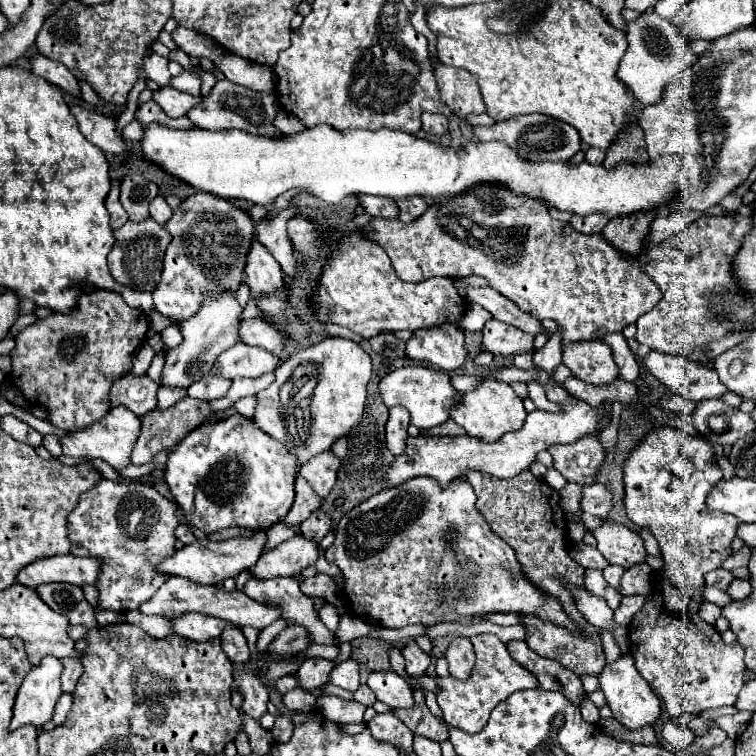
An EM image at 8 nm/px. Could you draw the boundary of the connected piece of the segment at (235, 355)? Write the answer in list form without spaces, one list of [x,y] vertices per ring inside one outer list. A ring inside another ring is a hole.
[[[237,343],[217,357],[211,373],[225,379],[259,377],[267,371],[275,371],[277,365],[279,365],[279,357],[271,355],[269,351],[249,347],[245,343]]]

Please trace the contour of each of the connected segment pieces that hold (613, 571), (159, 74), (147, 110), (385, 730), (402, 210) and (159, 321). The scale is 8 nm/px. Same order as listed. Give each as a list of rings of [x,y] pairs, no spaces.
[[[609,565],[607,569],[603,569],[603,577],[605,577],[605,581],[613,587],[613,589],[619,589],[621,587],[621,577],[623,577],[623,567],[619,567],[619,565]]]
[[[147,51],[145,57],[143,57],[143,69],[147,73],[147,77],[151,81],[155,81],[157,85],[169,85],[169,79],[171,79],[171,73],[167,71],[167,59],[153,53],[153,51]]]
[[[147,101],[143,103],[137,111],[135,111],[135,119],[141,123],[141,127],[149,125],[149,123],[157,123],[157,125],[165,125],[171,129],[181,129],[181,123],[191,123],[187,117],[179,117],[179,119],[171,119],[165,117],[165,113],[161,113],[161,107],[155,101]]]
[[[391,711],[385,713],[377,713],[369,723],[367,723],[369,731],[373,733],[375,739],[379,741],[389,741],[395,747],[405,749],[405,753],[409,755],[413,751],[411,741],[413,741],[413,733],[409,733],[409,729],[405,727],[405,723],[397,721],[397,715]]]
[[[405,197],[405,199],[397,201],[397,207],[399,207],[399,219],[409,223],[427,209],[427,203],[423,197]]]
[[[152,311],[148,317],[151,327],[158,333],[161,333],[165,328],[172,325],[169,318],[161,316],[161,314],[156,311]]]

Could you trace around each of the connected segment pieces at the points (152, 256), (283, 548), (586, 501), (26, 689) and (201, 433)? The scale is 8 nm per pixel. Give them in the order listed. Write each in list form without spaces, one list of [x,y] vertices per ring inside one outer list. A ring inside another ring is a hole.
[[[145,219],[139,223],[127,221],[121,229],[115,229],[113,235],[115,235],[115,245],[107,257],[113,279],[137,291],[153,291],[153,287],[159,283],[165,249],[169,247],[171,241],[169,231],[165,231],[165,227],[161,227],[153,219]]]
[[[297,531],[291,539],[265,553],[257,565],[251,567],[251,573],[259,579],[301,577],[301,571],[315,565],[317,557],[319,545]]]
[[[599,481],[583,489],[583,501],[581,511],[595,515],[599,519],[605,519],[613,509],[613,493]]]
[[[43,657],[41,665],[31,667],[17,691],[9,729],[29,723],[39,727],[53,717],[53,707],[61,695],[61,673],[63,663],[55,657]]]
[[[241,413],[193,429],[169,453],[165,469],[165,481],[185,519],[203,533],[223,527],[261,531],[279,523],[295,503],[297,475],[297,457]]]

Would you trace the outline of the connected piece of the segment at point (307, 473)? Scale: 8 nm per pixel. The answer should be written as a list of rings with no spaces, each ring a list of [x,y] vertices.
[[[329,449],[329,451],[319,453],[317,457],[309,459],[301,467],[301,475],[311,483],[311,487],[315,489],[315,493],[319,497],[327,497],[335,485],[339,465],[341,465],[341,459]]]

